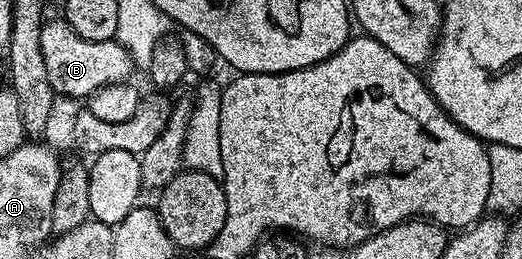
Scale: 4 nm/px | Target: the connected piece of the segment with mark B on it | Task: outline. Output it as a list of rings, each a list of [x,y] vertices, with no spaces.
[[[63,18],[45,19],[42,30],[42,58],[46,58],[46,75],[50,77],[50,86],[57,97],[93,96],[111,84],[122,84],[133,79],[132,64],[134,57],[115,39],[106,42],[90,42],[69,26]]]

